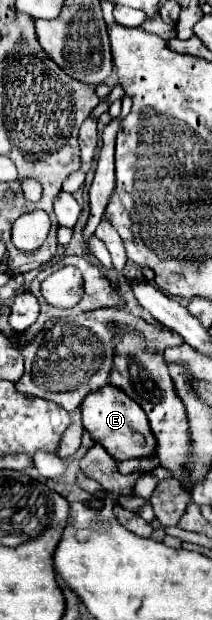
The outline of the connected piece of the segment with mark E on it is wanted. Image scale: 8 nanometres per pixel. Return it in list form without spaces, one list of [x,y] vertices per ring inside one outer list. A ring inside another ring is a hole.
[[[106,385],[82,401],[82,423],[92,441],[100,443],[116,461],[156,455],[156,437],[152,437],[152,429],[148,429],[144,409],[114,385]]]

